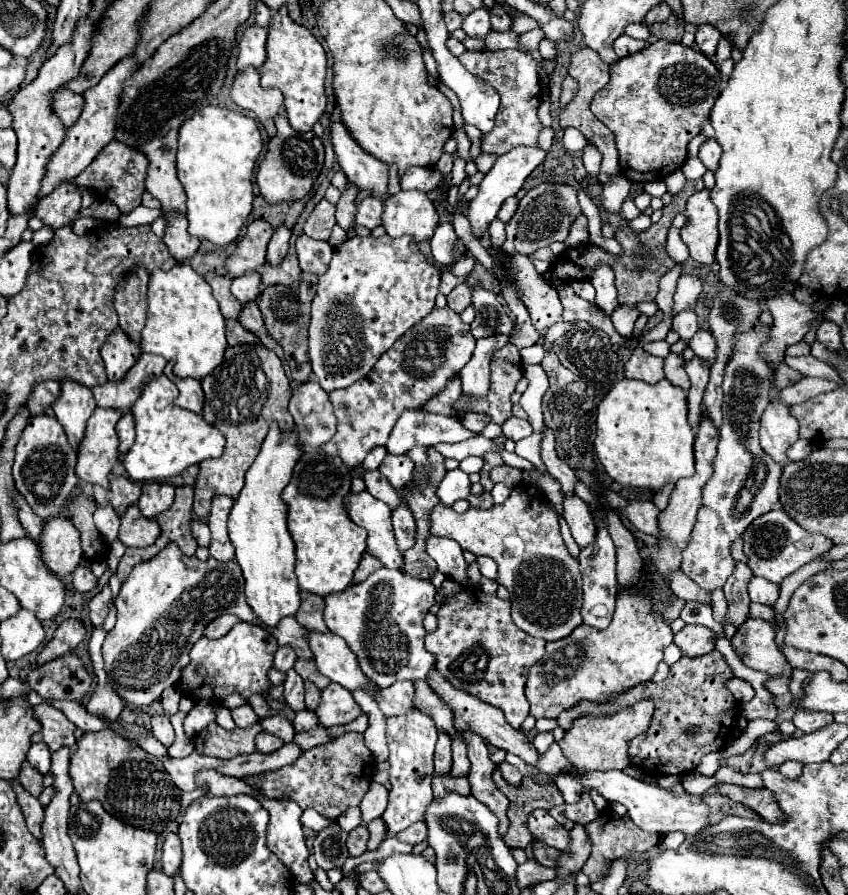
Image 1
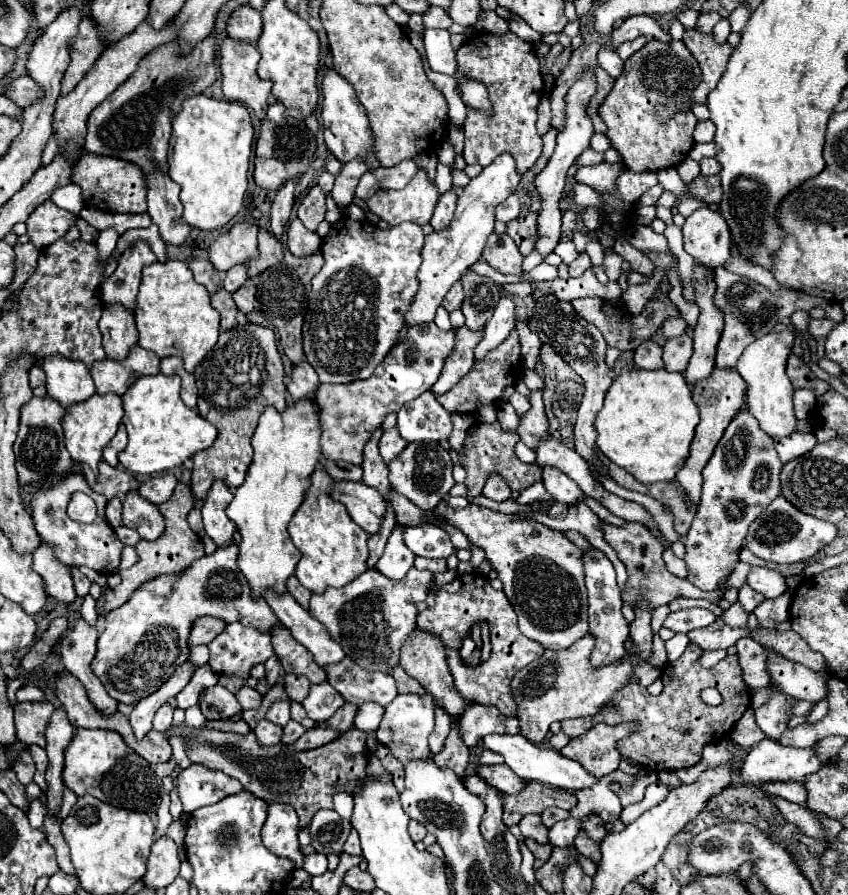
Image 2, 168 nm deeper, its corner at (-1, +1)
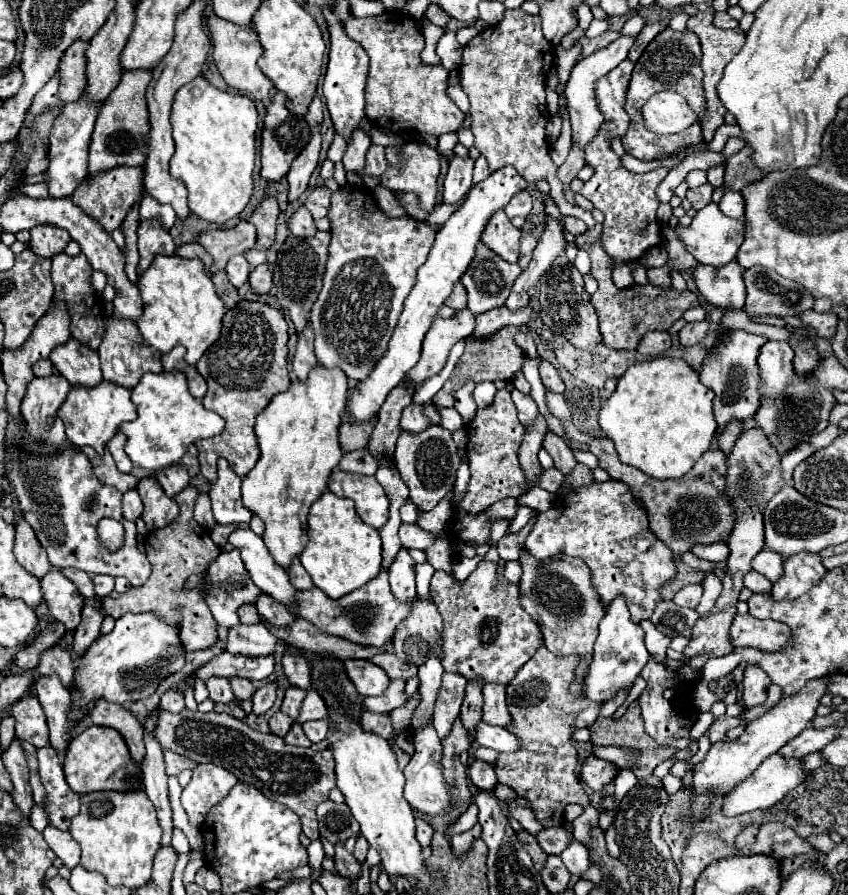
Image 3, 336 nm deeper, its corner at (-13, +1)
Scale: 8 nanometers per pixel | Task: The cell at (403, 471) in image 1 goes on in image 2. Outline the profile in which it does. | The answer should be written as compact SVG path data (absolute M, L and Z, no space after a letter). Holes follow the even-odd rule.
M396 428L382 434L382 438L380 438L380 456L386 464L390 464L394 458L398 458L404 448L406 448L406 442L398 436Z

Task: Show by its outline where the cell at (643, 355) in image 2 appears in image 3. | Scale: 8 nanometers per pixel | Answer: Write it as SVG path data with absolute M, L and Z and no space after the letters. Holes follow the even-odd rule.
M654 330L654 332L646 332L642 336L642 340L638 342L638 352L644 354L644 356L660 356L662 352L666 352L668 348L672 346L672 338L668 332L660 332L660 330Z

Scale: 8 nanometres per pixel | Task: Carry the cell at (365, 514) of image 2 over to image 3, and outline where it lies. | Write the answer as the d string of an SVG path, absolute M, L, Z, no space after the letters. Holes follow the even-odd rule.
M334 470L328 480L328 488L336 496L352 498L356 502L358 516L374 526L382 528L388 520L388 496L384 488L378 484L374 476L364 474L348 474L342 470Z

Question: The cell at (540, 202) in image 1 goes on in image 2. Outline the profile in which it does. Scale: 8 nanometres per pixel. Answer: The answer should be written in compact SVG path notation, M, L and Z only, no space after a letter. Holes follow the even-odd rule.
M530 212L526 216L514 218L506 226L508 226L506 230L508 236L516 242L522 256L528 256L538 240L538 212Z

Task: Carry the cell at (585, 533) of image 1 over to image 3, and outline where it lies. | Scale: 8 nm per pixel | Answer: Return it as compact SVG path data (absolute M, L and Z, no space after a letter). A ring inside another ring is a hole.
M548 430L546 438L544 438L544 450L554 458L556 468L562 474L572 474L572 470L576 466L576 460L574 460L574 454L572 454L570 446L564 442L562 436Z

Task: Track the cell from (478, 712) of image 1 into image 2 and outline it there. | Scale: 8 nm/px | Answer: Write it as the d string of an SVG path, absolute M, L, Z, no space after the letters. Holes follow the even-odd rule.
M416 632L414 634L414 640L406 640L406 648L402 648L402 660L400 660L400 666L410 674L414 676L416 680L420 680L420 684L424 686L424 690L428 694L432 694L432 700L434 700L434 706L438 708L444 708L446 712L450 712L452 718L458 718L462 716L462 712L472 706L472 702L466 702L462 698L462 694L458 694L458 690L454 688L454 680L452 680L452 674L448 670L448 664L446 664L446 652L442 648L442 642L426 632Z

